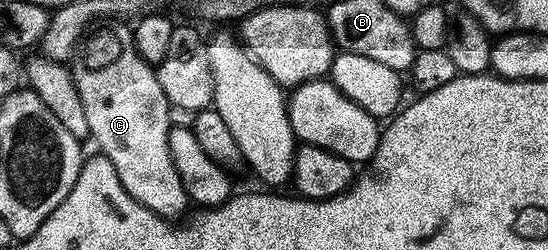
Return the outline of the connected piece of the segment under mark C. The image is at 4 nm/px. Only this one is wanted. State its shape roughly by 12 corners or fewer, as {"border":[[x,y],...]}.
{"border":[[130,24],[71,67],[92,142],[123,189],[173,221],[191,207],[170,105]]}

